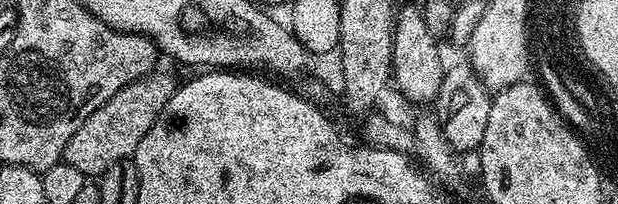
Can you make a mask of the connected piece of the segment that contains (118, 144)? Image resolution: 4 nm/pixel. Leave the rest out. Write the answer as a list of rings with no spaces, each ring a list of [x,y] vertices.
[[[153,72],[126,84],[126,88],[114,92],[114,96],[110,96],[110,100],[102,104],[102,108],[90,112],[82,128],[78,128],[78,132],[70,136],[62,161],[78,168],[78,172],[86,176],[92,174],[99,176],[106,172],[106,168],[131,159],[136,153],[138,144],[142,144],[142,136],[150,132],[150,124],[158,120],[162,108],[166,108],[170,96],[176,91],[177,79],[174,80],[170,75],[160,73]]]

